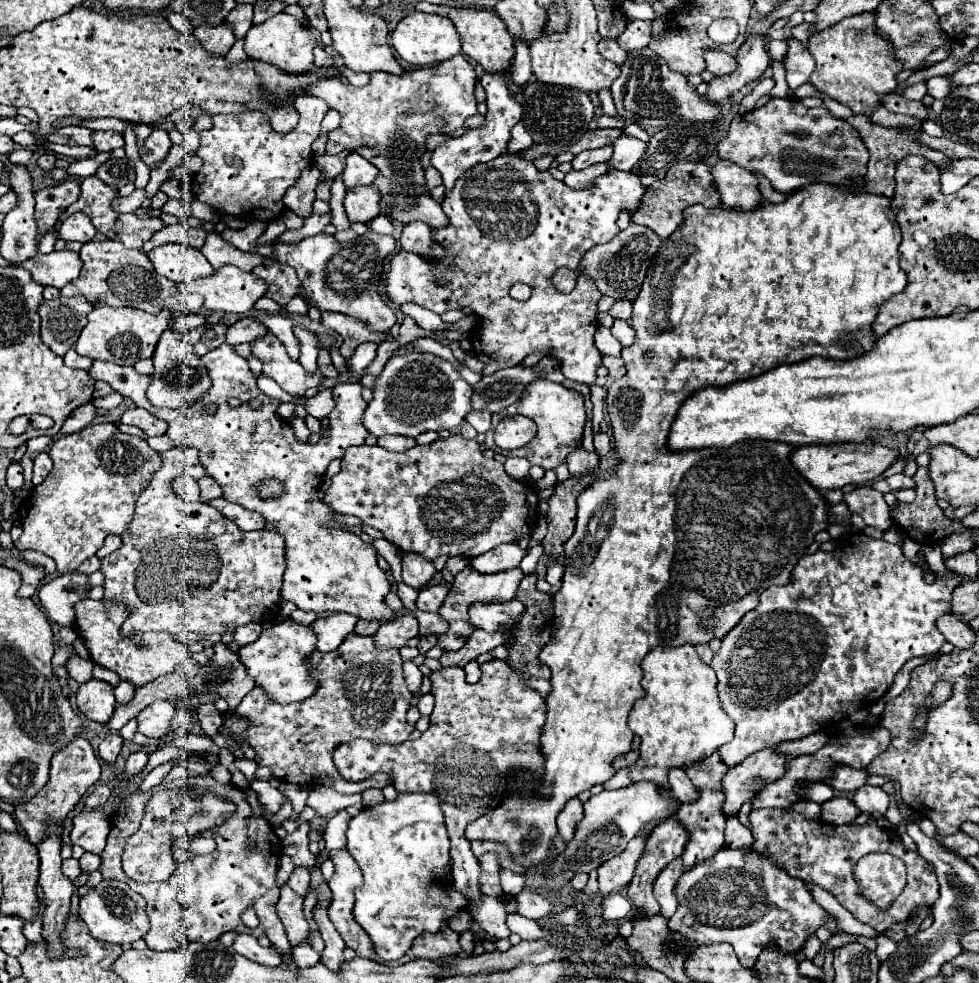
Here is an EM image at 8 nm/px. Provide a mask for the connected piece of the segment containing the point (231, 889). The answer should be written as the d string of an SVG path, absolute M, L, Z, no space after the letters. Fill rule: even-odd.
M198 776L196 784L188 778L174 780L166 784L164 788L177 788L178 790L192 790L194 798L200 798L208 792L214 792L216 796L228 798L232 804L236 804L236 812L224 820L214 830L206 830L204 834L212 836L218 844L218 848L212 854L196 856L180 841L172 844L174 860L178 864L176 872L172 874L172 880L160 882L160 884L140 884L134 880L132 890L142 894L148 902L146 914L150 920L150 930L144 936L144 942L152 950L174 950L180 944L186 942L210 942L222 936L224 932L248 932L240 920L240 914L246 908L254 908L260 924L258 928L250 930L252 936L266 934L268 940L276 950L288 952L288 938L286 930L276 914L276 902L280 898L280 888L276 884L276 872L278 872L278 860L280 860L280 840L274 834L274 828L266 820L258 820L252 812L250 802L246 800L246 794L236 788L234 784L220 784L218 780L210 776ZM256 842L258 850L246 850L248 844Z

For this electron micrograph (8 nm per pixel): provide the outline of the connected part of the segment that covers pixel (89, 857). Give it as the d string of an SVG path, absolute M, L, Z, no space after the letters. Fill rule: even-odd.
M84 852L82 858L80 858L80 868L84 872L94 872L100 868L100 856L92 854L92 852Z

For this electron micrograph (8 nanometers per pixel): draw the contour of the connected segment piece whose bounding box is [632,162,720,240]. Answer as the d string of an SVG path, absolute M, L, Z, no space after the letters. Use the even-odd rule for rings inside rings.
M678 162L676 166L670 168L670 172L674 172L674 178L668 176L668 178L660 180L658 184L646 188L646 198L642 200L642 206L638 208L638 214L632 216L632 222L652 228L662 240L666 240L682 224L682 212L686 206L690 206L690 204L710 206L710 202L706 202L706 200L712 200L712 206L720 204L718 192L712 186L710 170L706 164L702 164L702 162Z

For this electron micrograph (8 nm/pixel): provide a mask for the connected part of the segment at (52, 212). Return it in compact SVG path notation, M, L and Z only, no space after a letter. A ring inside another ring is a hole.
M66 180L58 186L52 188L44 188L40 192L36 192L36 224L38 224L38 238L56 226L58 220L58 212L66 206L70 206L72 202L78 200L80 194L80 184L76 180Z

